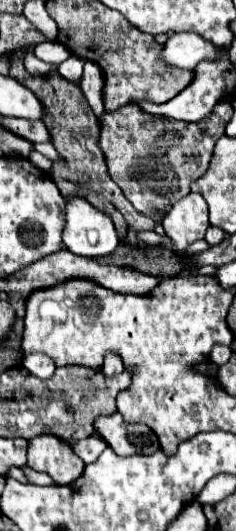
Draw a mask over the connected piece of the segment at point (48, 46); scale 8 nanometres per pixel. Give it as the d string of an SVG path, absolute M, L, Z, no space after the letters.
M46 41L40 43L34 47L34 55L45 61L46 63L54 63L54 65L58 65L58 63L62 63L62 61L66 61L72 53L67 47L62 47L62 43L58 43L58 41Z

